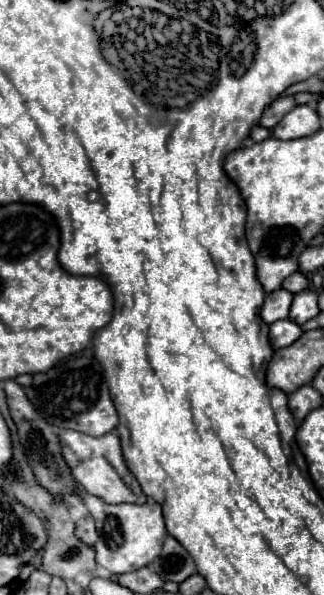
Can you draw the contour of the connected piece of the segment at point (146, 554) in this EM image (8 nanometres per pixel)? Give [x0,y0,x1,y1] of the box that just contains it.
[79,491,167,575]

